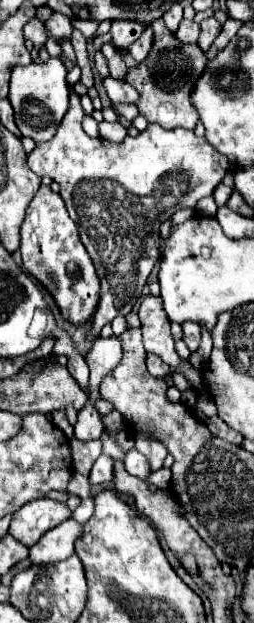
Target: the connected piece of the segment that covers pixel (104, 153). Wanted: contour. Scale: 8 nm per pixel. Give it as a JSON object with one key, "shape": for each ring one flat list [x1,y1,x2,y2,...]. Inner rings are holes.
{"shape":[[72,92,69,95,68,112,60,122,58,132,52,140,36,144,36,148,28,154,28,168,38,176,50,176,54,182,58,182,60,196,66,202,66,210,70,218,78,224,80,240,96,266,100,278,100,302,92,314,90,330,86,334,86,342,92,344,100,336,102,326,112,322,112,318,116,316,128,314,140,300,146,278,150,276,154,262,160,256,160,224,168,220,176,210,194,208,200,198,210,196,224,178,228,170,228,160,222,154,218,154,206,142,206,138,196,138,192,130,184,128,166,130,158,124,148,124,148,128,140,132,136,138,126,136,120,144,90,138,82,128,85,115,80,96]]}

